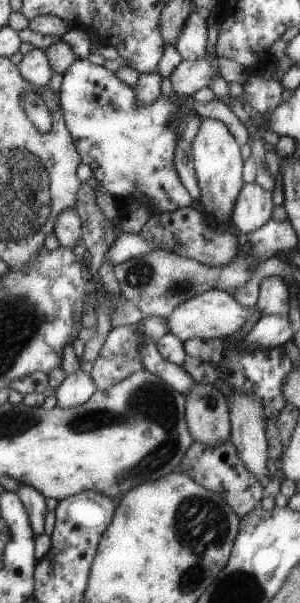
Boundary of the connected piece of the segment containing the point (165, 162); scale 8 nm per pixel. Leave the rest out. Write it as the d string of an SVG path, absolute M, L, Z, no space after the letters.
M76 59L63 76L60 87L60 103L65 112L65 119L74 137L83 162L90 166L95 177L105 190L120 202L134 197L146 206L156 208L158 212L174 212L180 207L192 207L196 200L183 183L175 165L175 152L179 131L177 120L188 113L195 113L190 106L174 104L172 98L160 96L153 105L139 105L134 87L124 84L116 71L108 70L103 65L92 64L87 59Z

